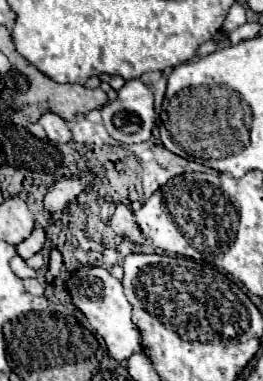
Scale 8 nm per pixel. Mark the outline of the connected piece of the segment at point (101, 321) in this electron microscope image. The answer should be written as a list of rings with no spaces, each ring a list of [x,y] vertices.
[[[80,267],[70,277],[70,295],[74,305],[88,317],[88,323],[104,337],[110,355],[116,361],[126,361],[130,355],[140,353],[140,331],[136,331],[136,325],[130,317],[130,303],[122,291],[122,283],[114,279],[104,267]]]

